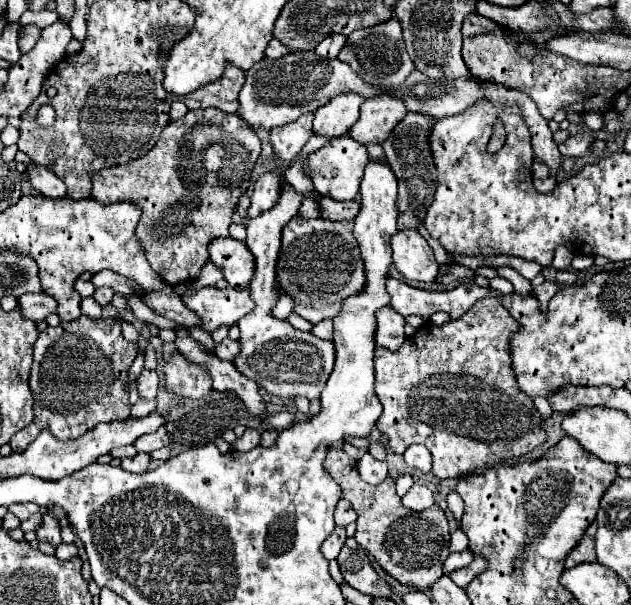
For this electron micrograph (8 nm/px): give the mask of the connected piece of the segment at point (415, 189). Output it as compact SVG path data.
M408 112L404 120L392 130L392 134L382 142L384 154L388 158L388 164L392 166L396 178L398 178L398 228L416 228L426 214L428 204L434 198L436 192L436 166L430 150L430 130L434 126L436 118L430 118L426 114L414 114Z

